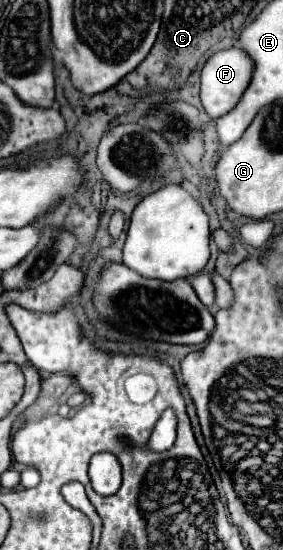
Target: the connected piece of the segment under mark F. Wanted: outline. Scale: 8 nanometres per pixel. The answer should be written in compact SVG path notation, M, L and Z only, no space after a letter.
M229 48L229 50L215 52L205 62L201 70L201 102L211 120L217 120L219 116L227 114L229 108L233 108L239 102L241 94L245 92L251 80L251 70L253 70L253 62L241 48Z

